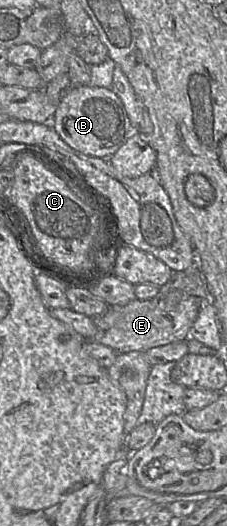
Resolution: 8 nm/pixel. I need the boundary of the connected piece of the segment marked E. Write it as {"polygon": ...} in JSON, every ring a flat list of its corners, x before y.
{"polygon":[[197,266,183,272,174,272,155,297,147,300,136,298,125,305,110,305,103,314,92,317,97,332,91,340,111,347,118,353,147,351,153,347,186,340,207,293,206,282]]}

